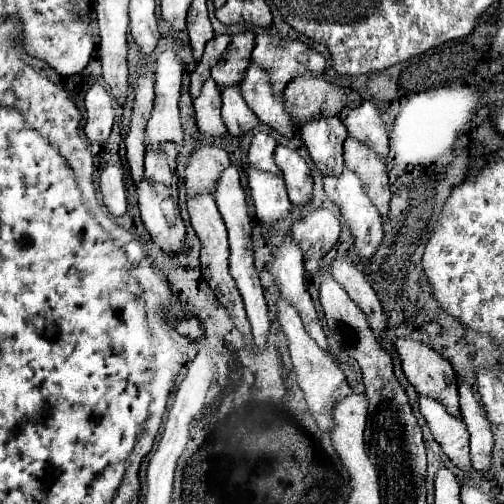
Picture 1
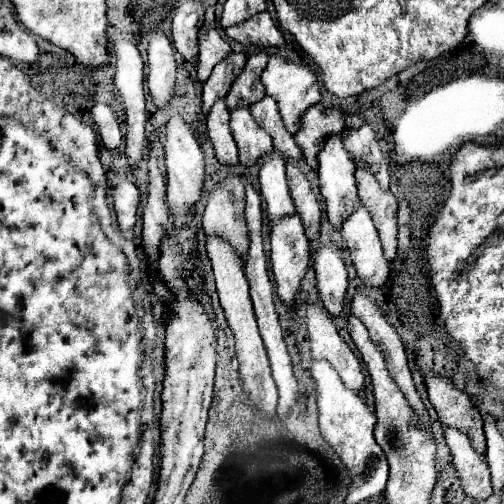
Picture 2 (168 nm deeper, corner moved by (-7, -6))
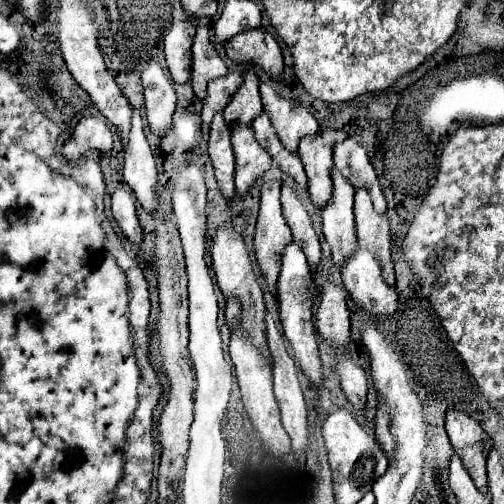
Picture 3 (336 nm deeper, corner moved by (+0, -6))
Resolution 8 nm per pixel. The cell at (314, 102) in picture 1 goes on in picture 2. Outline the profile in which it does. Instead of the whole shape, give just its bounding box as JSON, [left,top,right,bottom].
[294,104,364,172]

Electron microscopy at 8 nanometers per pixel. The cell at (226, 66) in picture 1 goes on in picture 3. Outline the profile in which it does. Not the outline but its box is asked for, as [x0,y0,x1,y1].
[223,70,263,124]

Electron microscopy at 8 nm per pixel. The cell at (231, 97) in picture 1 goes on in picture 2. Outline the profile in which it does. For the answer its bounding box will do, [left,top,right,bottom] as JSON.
[230,108,272,166]

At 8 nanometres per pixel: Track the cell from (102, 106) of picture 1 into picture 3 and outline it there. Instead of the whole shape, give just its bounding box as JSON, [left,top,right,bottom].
[63,116,115,160]

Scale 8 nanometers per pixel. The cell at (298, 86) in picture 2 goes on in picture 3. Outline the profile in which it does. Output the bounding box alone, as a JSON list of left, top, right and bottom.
[259,80,319,152]

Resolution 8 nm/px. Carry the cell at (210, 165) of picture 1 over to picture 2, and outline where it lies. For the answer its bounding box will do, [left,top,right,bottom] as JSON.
[202,178,248,264]

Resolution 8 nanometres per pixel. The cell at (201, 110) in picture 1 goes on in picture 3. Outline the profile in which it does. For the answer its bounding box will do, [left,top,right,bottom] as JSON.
[209,110,235,198]

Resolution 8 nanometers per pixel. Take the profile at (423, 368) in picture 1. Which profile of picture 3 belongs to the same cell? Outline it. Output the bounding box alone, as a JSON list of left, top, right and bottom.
[445,410,493,492]

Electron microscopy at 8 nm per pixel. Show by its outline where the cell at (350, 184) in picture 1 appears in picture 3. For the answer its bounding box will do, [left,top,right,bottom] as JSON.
[341,246,397,318]

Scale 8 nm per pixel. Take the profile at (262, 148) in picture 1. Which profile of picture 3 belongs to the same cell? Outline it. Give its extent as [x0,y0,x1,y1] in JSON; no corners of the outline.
[255,178,291,294]

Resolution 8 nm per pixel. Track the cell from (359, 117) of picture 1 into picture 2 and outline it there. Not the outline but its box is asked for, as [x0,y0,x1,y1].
[342,124,388,190]

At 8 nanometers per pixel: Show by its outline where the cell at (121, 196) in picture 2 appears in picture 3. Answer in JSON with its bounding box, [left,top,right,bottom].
[111,188,141,244]

